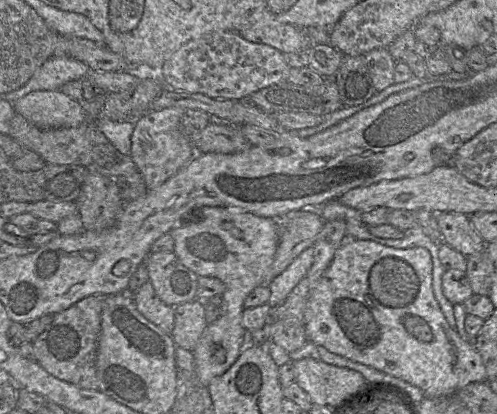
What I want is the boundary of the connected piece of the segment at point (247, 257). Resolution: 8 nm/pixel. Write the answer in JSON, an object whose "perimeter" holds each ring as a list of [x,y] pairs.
{"perimeter":[[[203,206],[193,211],[190,218],[170,231],[175,243],[174,253],[197,276],[218,278],[225,285],[221,315],[207,325],[192,350],[195,374],[199,382],[208,387],[212,379],[234,364],[245,348],[244,301],[256,287],[269,286],[266,283],[268,270],[279,245],[280,228],[278,219],[256,216],[240,208]]]}

